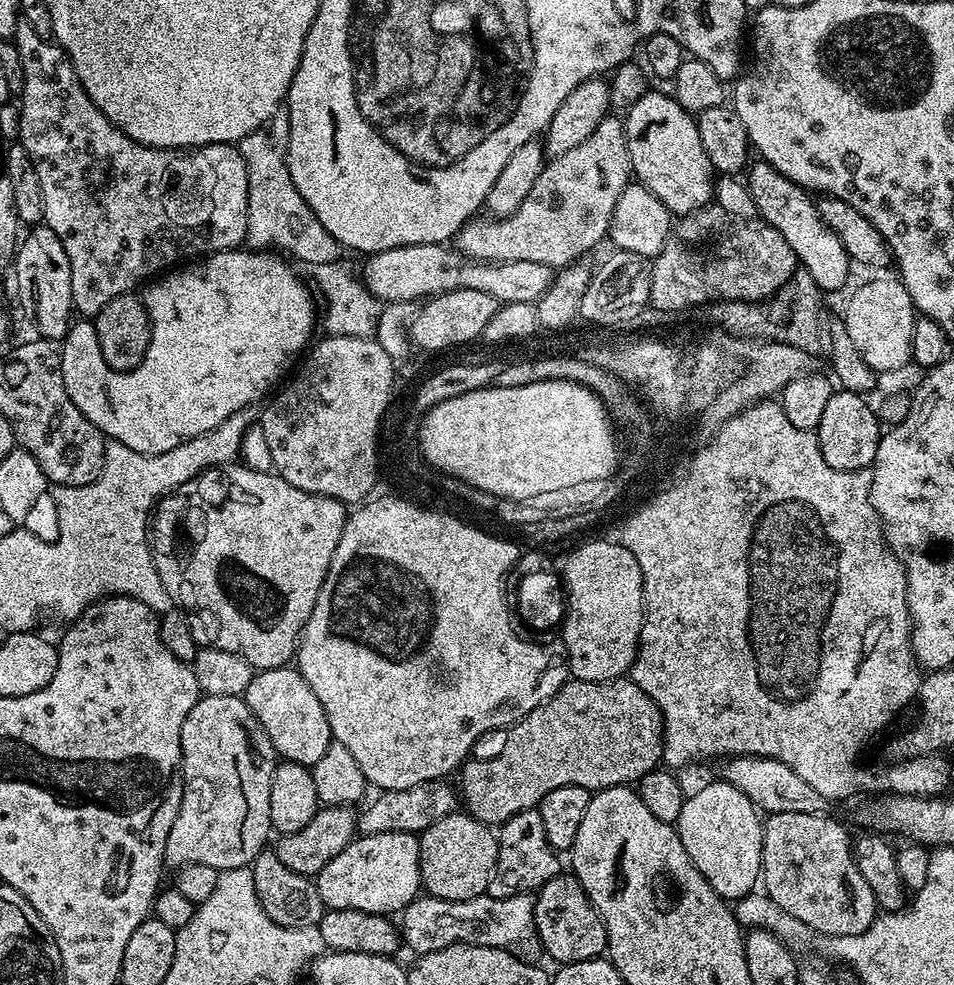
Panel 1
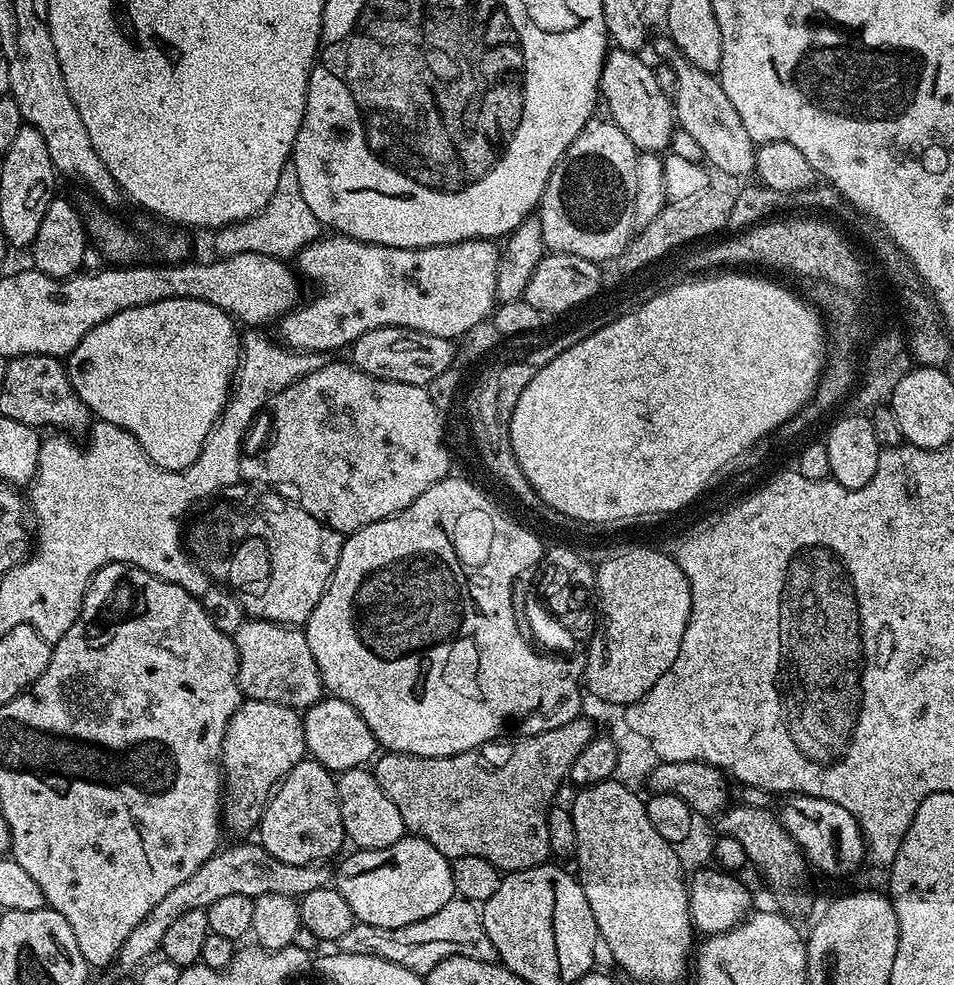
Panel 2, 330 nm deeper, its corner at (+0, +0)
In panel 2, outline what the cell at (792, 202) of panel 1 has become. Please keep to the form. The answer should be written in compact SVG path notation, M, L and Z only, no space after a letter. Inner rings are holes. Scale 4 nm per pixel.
M663 38L656 44L663 59L676 71L678 90L674 97L674 116L679 127L691 134L694 142L702 146L704 160L713 169L725 172L728 176L744 176L756 167L757 145L746 134L746 126L742 126L742 118L738 118L738 110L726 98L726 90L722 90L719 79L713 73L698 70L698 66L689 64L687 58L676 49L671 39Z

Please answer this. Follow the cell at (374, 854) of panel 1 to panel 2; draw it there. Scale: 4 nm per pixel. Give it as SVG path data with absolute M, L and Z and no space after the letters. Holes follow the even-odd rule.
M405 834L394 846L378 850L361 848L349 853L334 872L334 886L361 924L387 928L410 926L410 922L430 918L430 914L442 910L456 896L450 861L421 836Z

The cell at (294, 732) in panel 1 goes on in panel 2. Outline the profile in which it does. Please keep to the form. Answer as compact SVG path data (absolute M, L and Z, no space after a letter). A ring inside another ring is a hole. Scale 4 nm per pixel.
M329 695L327 698L321 698L316 704L311 704L303 713L302 719L307 755L333 774L351 768L363 768L369 763L368 759L371 761L377 755L378 745L370 726L366 726L362 714L358 714L358 710L350 706L350 702Z

